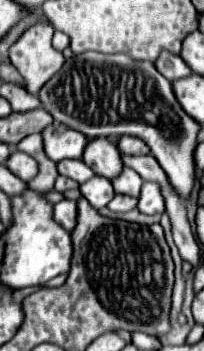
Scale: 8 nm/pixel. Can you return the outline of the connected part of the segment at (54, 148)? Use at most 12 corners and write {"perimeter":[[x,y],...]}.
{"perimeter":[[54,123],[42,131],[46,155],[56,163],[80,159],[88,137]]}

